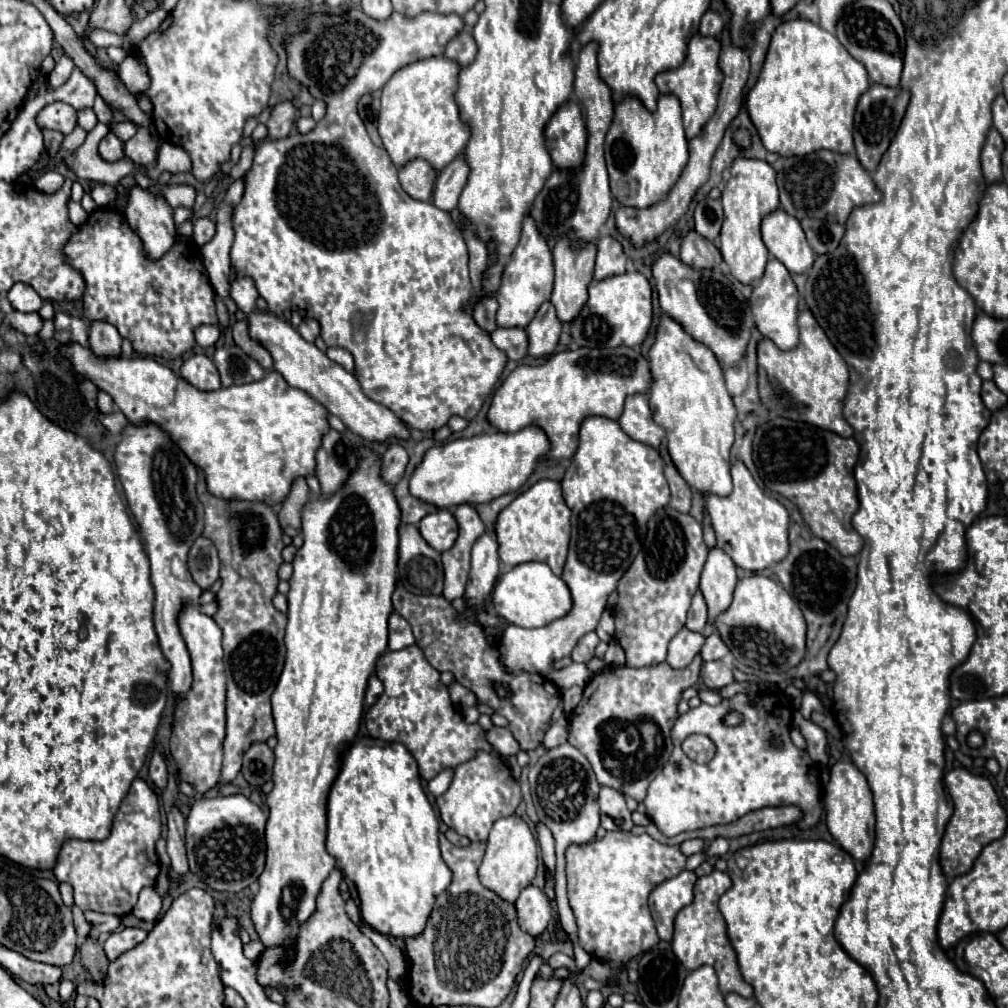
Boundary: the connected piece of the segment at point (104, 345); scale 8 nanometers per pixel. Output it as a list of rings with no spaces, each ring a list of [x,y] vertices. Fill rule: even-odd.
[[[92,322],[90,326],[90,350],[98,358],[118,358],[122,338],[116,328],[108,322]]]

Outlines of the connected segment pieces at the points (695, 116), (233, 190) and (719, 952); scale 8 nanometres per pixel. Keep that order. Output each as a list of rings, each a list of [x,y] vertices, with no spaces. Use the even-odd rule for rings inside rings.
[[[696,34],[696,36],[692,36],[692,40],[688,44],[688,56],[686,56],[684,64],[678,66],[676,70],[666,70],[656,76],[656,84],[658,84],[660,92],[676,94],[682,104],[686,138],[696,136],[696,132],[700,132],[700,128],[710,120],[712,112],[716,110],[716,96],[720,92],[720,84],[724,78],[720,72],[720,66],[718,66],[718,58],[720,58],[720,40],[714,36]]]
[[[238,178],[230,184],[218,214],[216,214],[216,236],[202,246],[202,258],[204,266],[208,268],[210,282],[216,290],[216,294],[222,298],[226,304],[228,312],[234,314],[238,310],[236,302],[230,296],[230,272],[232,272],[232,262],[230,262],[230,248],[234,242],[234,228],[232,228],[232,210],[234,206],[242,200],[244,194],[244,182],[246,178]]]
[[[714,870],[708,876],[698,878],[696,886],[694,886],[694,902],[690,906],[684,906],[676,920],[674,920],[674,938],[672,938],[672,952],[676,954],[676,958],[684,964],[686,970],[696,970],[698,966],[712,966],[718,974],[720,980],[720,992],[728,994],[728,992],[736,992],[744,998],[752,996],[752,986],[748,986],[738,970],[738,962],[736,962],[736,954],[730,946],[730,940],[726,936],[726,922],[718,910],[718,898],[732,886],[732,880],[726,872],[718,872]]]

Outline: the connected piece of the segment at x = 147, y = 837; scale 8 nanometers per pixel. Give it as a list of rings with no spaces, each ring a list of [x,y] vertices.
[[[136,778],[130,792],[122,800],[110,836],[104,842],[64,842],[58,864],[54,866],[54,876],[58,882],[68,882],[74,888],[74,900],[80,910],[106,912],[122,918],[132,912],[140,890],[156,884],[156,878],[160,874],[156,842],[160,840],[160,836],[162,822],[158,796],[146,780]]]

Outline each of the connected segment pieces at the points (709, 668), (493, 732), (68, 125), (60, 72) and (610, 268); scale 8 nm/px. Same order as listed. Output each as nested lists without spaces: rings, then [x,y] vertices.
[[[720,660],[704,662],[704,664],[702,664],[700,678],[702,678],[702,682],[704,682],[710,690],[718,690],[718,688],[734,682],[732,670],[730,670],[728,666],[724,666]]]
[[[492,726],[488,732],[484,732],[486,734],[486,740],[490,742],[490,746],[500,754],[500,756],[504,756],[504,758],[508,758],[508,756],[514,756],[518,750],[520,750],[520,746],[516,744],[516,740],[514,740],[514,736],[508,732],[508,728],[498,728],[498,726]]]
[[[52,102],[36,114],[36,124],[40,130],[60,130],[70,134],[76,126],[76,110],[66,102]]]
[[[62,56],[58,62],[56,62],[56,68],[48,74],[48,84],[50,84],[50,88],[52,90],[56,90],[56,88],[60,88],[68,78],[70,78],[70,74],[72,74],[72,68],[74,68],[74,62],[68,58],[68,56]]]
[[[602,236],[598,242],[598,256],[596,256],[596,268],[594,268],[594,280],[604,280],[614,274],[626,272],[626,254],[622,250],[622,244],[612,236]]]

